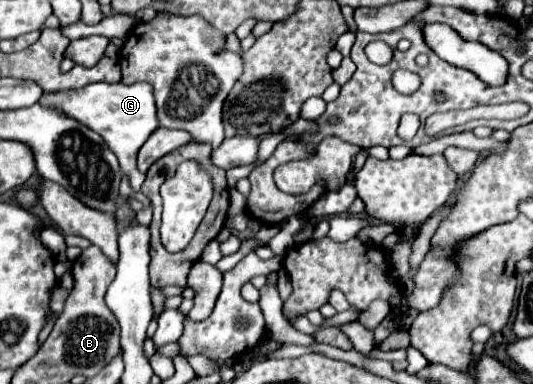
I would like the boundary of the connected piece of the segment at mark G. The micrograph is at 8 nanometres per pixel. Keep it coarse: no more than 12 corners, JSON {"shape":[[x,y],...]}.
{"shape":[[91,83],[39,105],[103,137],[139,191],[135,153],[159,127],[151,85]]}

